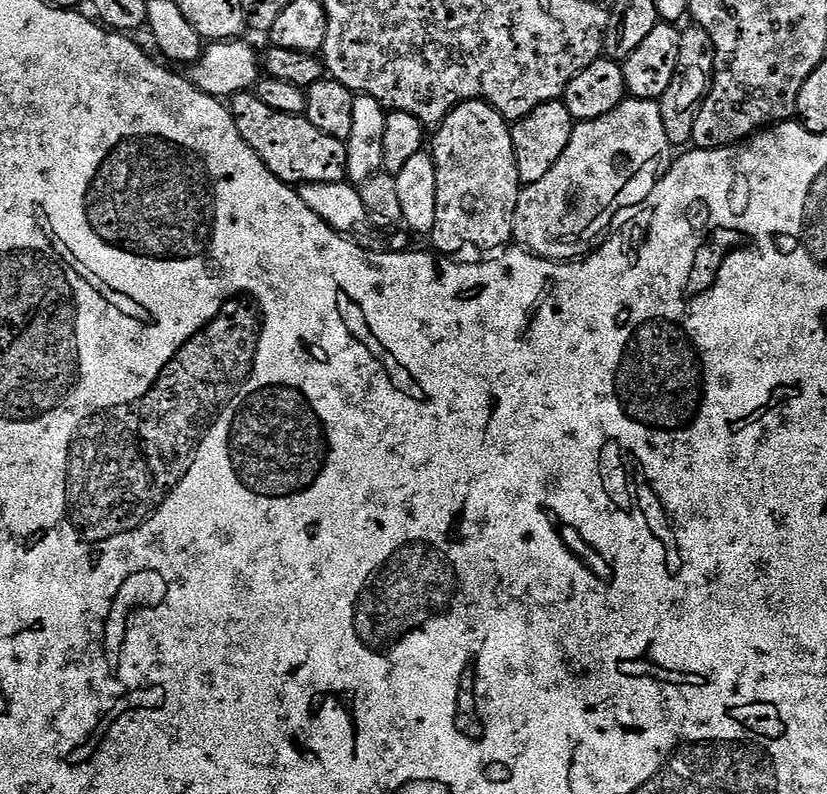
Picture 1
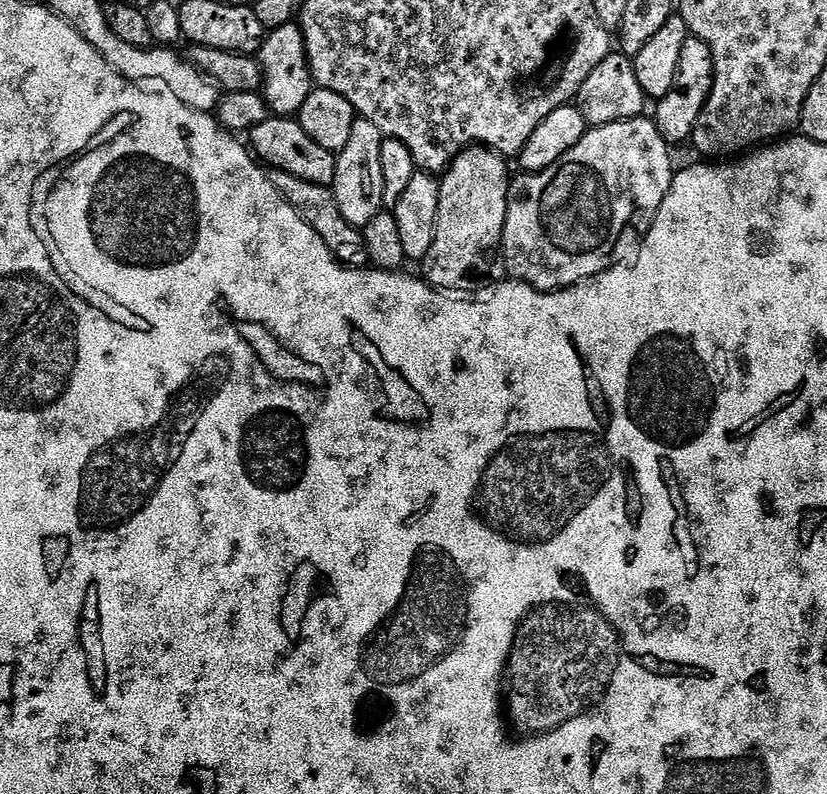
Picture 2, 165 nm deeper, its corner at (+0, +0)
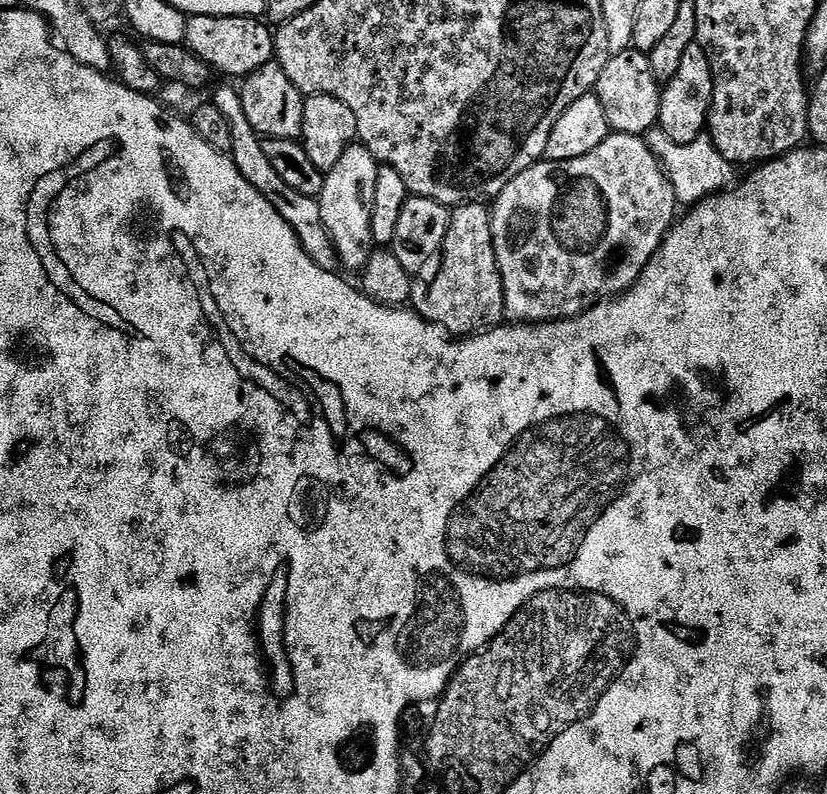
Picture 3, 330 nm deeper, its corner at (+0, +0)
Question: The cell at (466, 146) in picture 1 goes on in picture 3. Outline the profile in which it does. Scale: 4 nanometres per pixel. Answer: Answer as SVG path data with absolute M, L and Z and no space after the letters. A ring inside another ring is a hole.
M487 203L462 204L451 213L439 264L440 269L428 288L428 297L422 307L424 319L456 338L491 330L505 323L504 287L496 265L492 214Z

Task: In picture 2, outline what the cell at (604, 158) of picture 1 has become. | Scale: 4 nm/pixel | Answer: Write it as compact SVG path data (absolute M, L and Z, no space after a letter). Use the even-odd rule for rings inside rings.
M635 116L632 120L589 127L578 146L566 150L554 166L535 174L520 174L517 180L515 177L508 186L502 245L507 275L540 292L557 292L606 271L624 227L635 218L636 212L655 214L662 206L674 175L668 151L670 145L662 138L655 119Z

